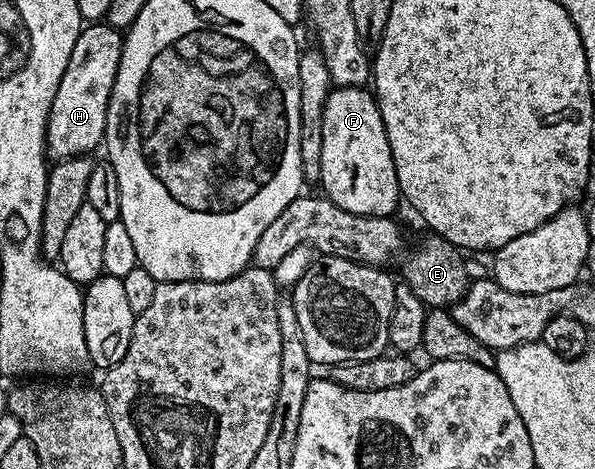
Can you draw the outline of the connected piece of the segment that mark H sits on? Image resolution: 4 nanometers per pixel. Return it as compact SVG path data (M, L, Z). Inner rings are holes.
M88 24L81 29L74 52L70 52L70 64L66 64L66 72L62 72L62 84L58 84L48 117L46 150L53 159L88 156L93 153L91 150L95 146L103 143L110 92L118 76L123 47L121 31L112 26Z

